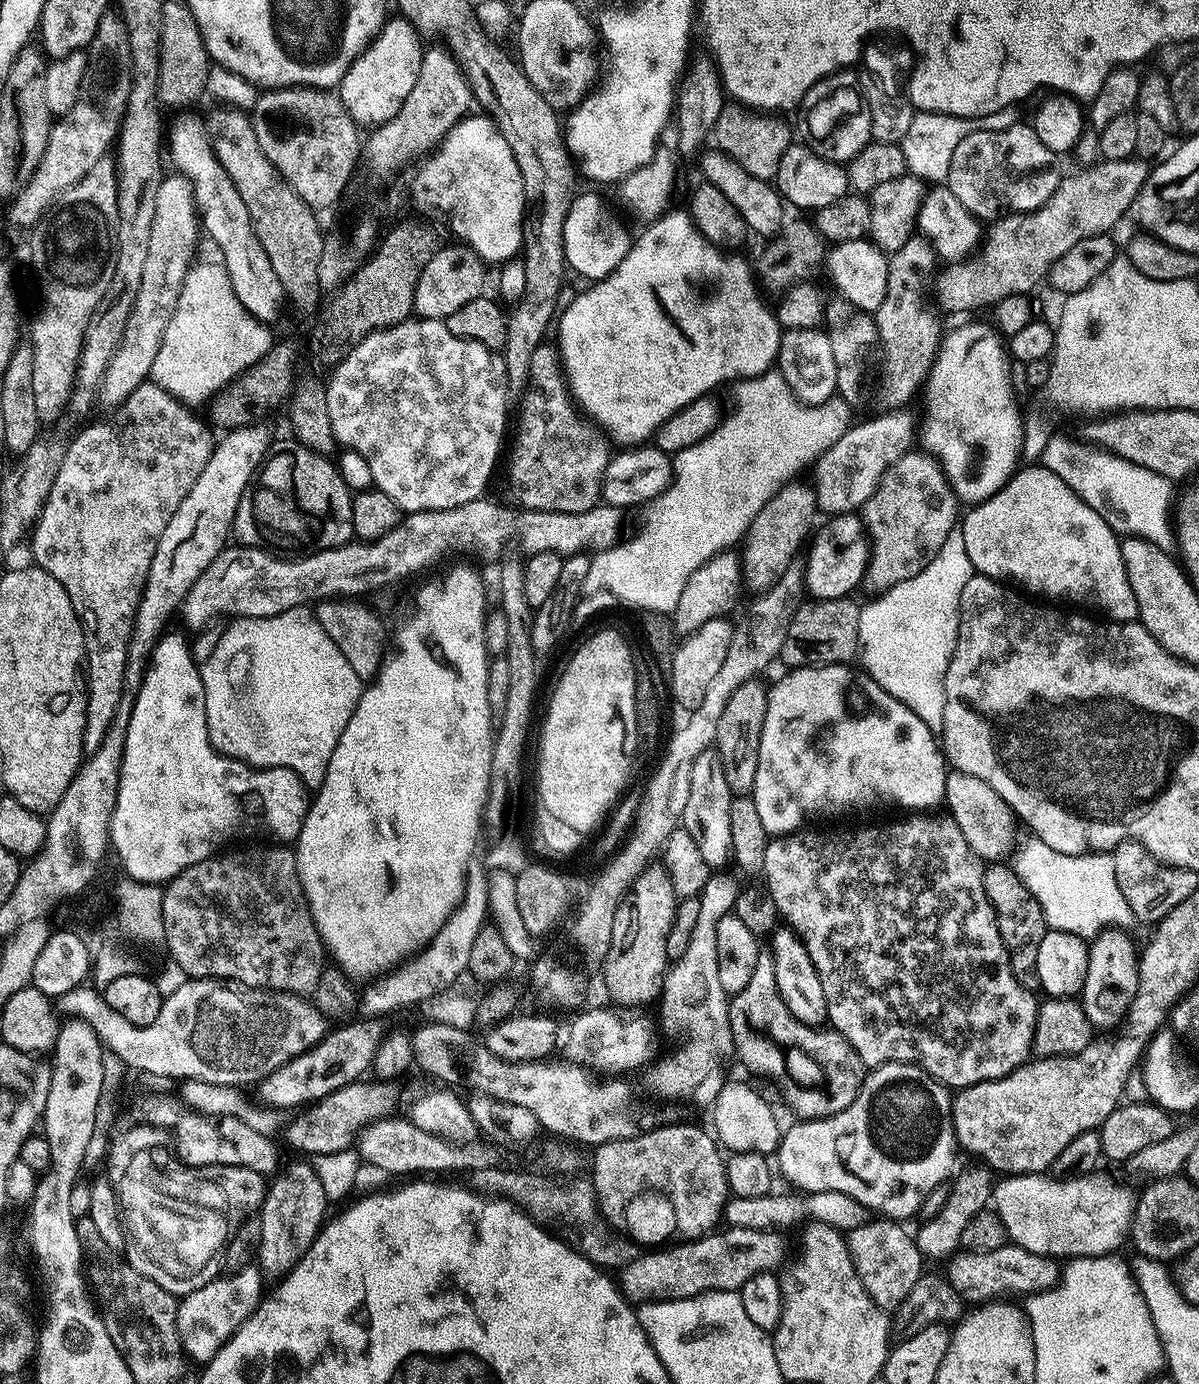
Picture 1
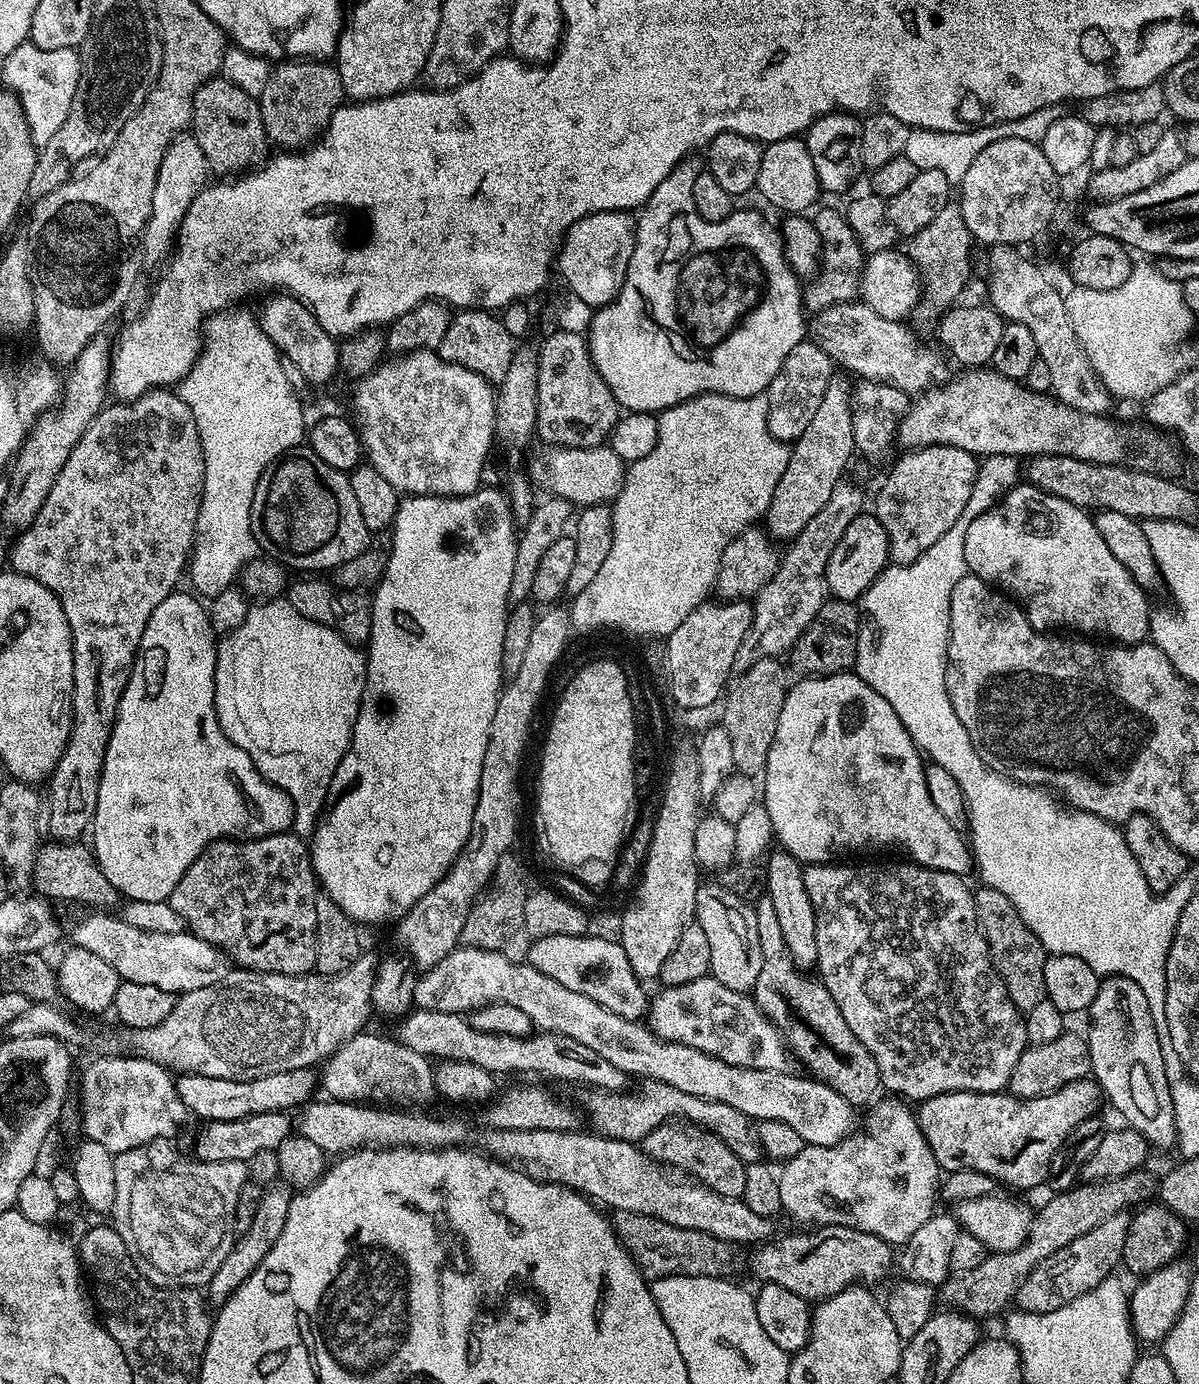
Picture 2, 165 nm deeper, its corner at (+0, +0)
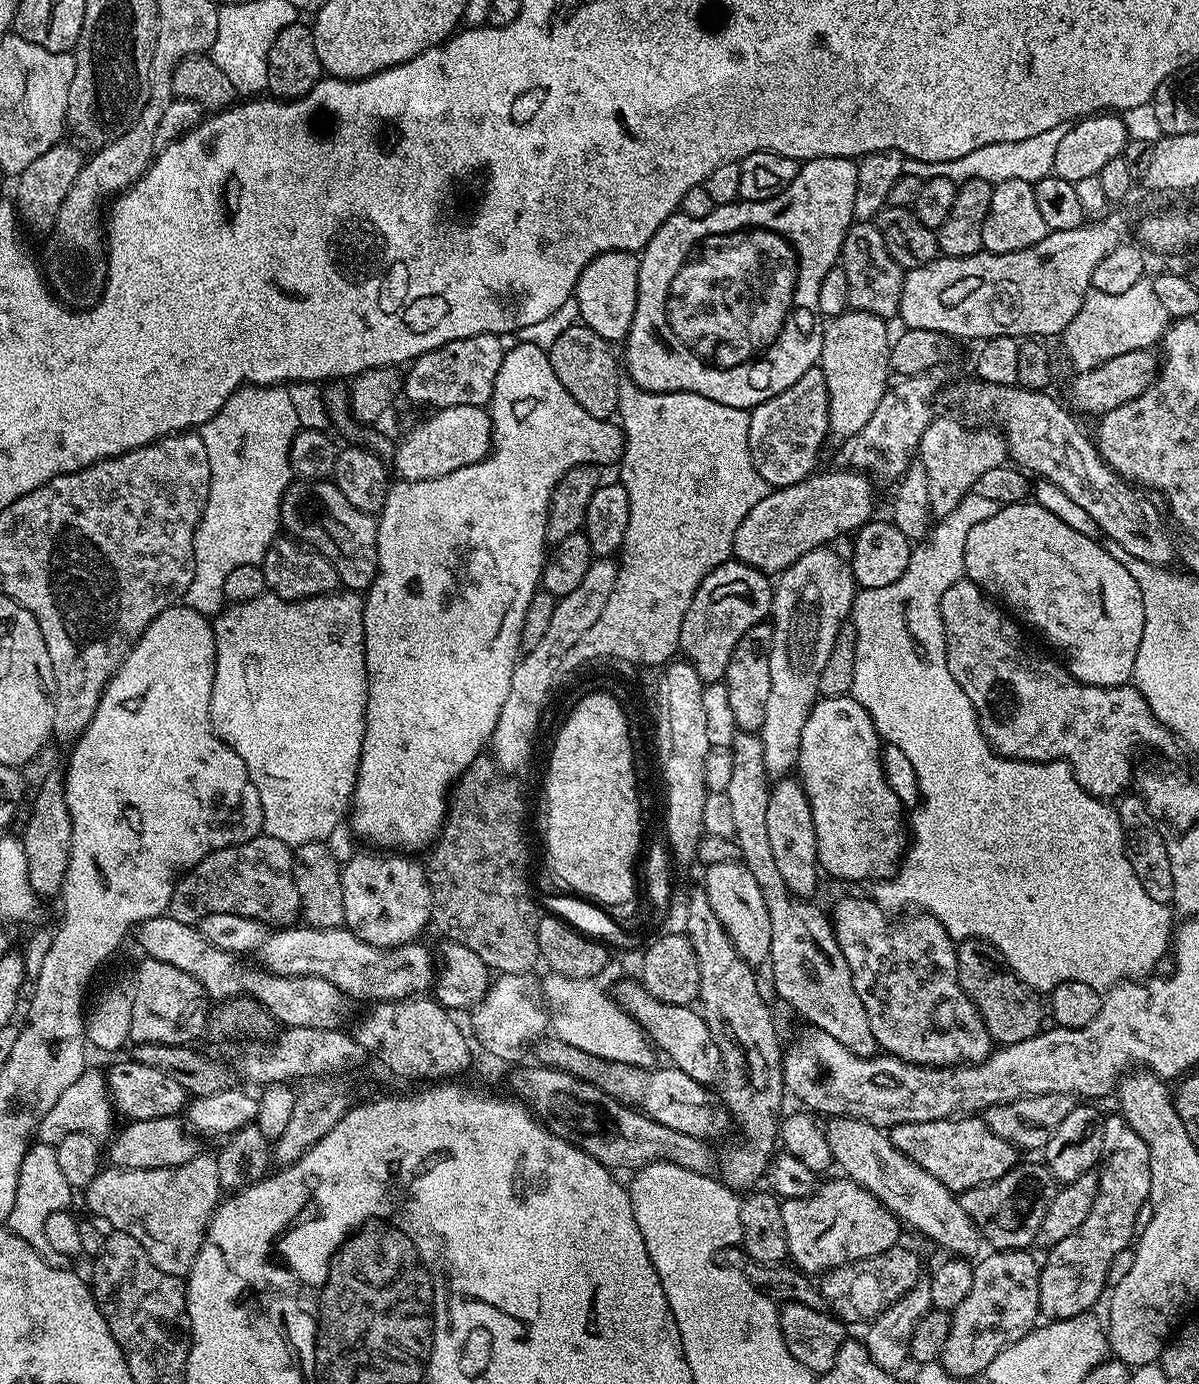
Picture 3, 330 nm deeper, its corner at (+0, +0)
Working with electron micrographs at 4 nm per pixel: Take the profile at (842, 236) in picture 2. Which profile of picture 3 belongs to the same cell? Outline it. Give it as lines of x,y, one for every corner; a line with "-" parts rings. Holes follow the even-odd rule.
853,222
849,226
842,242
838,267
846,274
846,286
850,286
848,306
851,311
869,312
885,318
899,313
905,269
890,258
890,250
886,250
886,242
882,242
882,234
875,223

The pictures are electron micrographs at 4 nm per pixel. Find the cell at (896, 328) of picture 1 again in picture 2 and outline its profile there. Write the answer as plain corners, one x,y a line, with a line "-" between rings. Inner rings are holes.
949,202
942,206
940,213
929,222
928,225
922,226
918,234
910,237
909,248
906,248
906,255
912,259
912,265
920,272
922,281
922,299
918,305
919,315
924,315
926,319
935,321
937,317
948,311
957,303
956,300
964,292
964,287
968,284
968,279
972,276
972,248
974,241
970,230
966,230
966,222
962,218
962,210
959,203

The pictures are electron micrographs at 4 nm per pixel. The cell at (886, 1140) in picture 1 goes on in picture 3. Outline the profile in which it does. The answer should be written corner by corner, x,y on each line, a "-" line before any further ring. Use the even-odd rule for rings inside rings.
839,1178
828,1180
819,1185
809,1196
798,1196
782,1203
782,1223
786,1225
786,1242
791,1263
805,1274
823,1273
833,1268
843,1268
856,1260
865,1260
871,1256
882,1254
886,1250
897,1247
900,1236
901,1221
893,1212
881,1204
880,1199
870,1194
854,1180

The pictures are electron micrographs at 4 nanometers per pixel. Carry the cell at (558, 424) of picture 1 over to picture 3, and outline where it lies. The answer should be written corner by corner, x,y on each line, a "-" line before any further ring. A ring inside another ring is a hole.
577,322
555,340
552,348
547,349
548,361
565,397
578,402
578,406
586,410
586,414
599,420
612,420
618,412
622,368
618,363
617,353
615,356
612,348
609,341
603,340
584,323

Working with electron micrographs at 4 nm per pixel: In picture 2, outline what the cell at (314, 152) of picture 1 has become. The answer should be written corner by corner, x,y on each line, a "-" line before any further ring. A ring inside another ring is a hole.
293,58
273,67
266,90
258,99
269,141
280,150
304,150
327,129
330,118
346,97
335,63

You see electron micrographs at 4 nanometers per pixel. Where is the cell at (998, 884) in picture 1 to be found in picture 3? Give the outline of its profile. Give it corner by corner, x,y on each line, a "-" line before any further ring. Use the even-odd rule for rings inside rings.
975,938
959,941
956,950
958,982
975,1002
977,1012
984,1019
984,1025
988,1027
988,1033
997,1045
1026,1042
1040,1032
1039,1026
1046,1014
1045,1005
1043,1008
1040,1005
1041,997
1031,988
1027,988
1007,967
996,968
991,955
993,953
985,941

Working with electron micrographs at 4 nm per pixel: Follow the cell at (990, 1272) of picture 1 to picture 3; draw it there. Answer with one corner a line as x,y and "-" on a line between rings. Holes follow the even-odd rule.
1119,1114
1110,1115
1104,1122
1102,1134
1103,1157
1098,1165
1098,1194
1094,1198
1094,1206
1090,1206
1090,1214
1086,1214
1086,1222
1070,1238
1062,1238
1054,1247
1047,1249
1043,1257
1040,1269
1040,1281
1038,1282
1038,1302
1040,1303
1040,1316
1049,1321
1065,1320
1075,1316
1085,1315
1105,1295
1109,1287
1107,1271
1110,1262
1123,1248
1133,1243
1134,1218
1142,1204
1148,1202
1150,1194
1150,1150
1146,1142
1138,1136
1134,1126
1126,1122

